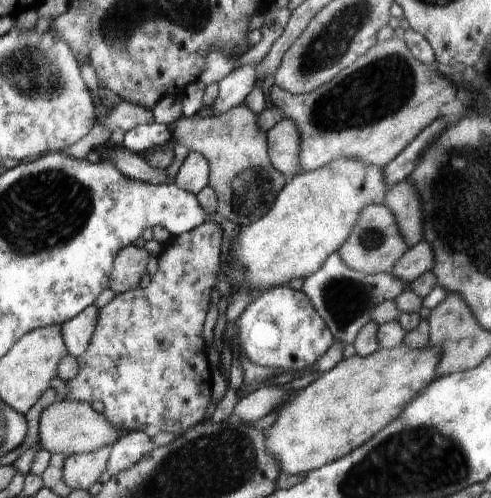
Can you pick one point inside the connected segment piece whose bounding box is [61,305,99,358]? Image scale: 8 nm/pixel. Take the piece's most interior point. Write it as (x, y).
(77, 333)

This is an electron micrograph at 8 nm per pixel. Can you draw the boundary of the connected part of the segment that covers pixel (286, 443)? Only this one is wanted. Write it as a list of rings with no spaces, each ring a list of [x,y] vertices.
[[[402,343],[391,349],[379,348],[368,356],[354,355],[343,358],[306,388],[296,391],[294,398],[290,398],[286,406],[278,409],[278,418],[267,432],[270,454],[281,460],[286,474],[292,475],[304,475],[348,456],[354,450],[360,449],[365,442],[372,440],[385,426],[396,421],[405,412],[406,406],[414,402],[414,398],[418,398],[424,390],[430,388],[439,377],[442,357],[442,350],[438,346],[418,350],[417,347]]]

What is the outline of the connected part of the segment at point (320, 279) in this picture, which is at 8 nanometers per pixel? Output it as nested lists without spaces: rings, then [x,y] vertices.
[[[333,253],[316,273],[304,279],[302,287],[302,292],[309,295],[309,300],[328,324],[333,337],[353,341],[360,328],[372,321],[374,308],[384,300],[396,300],[409,283],[394,278],[391,273],[364,274],[352,270],[339,253]]]

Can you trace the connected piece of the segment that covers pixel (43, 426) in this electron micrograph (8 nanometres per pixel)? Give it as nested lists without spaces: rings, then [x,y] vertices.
[[[68,399],[58,404],[48,406],[40,414],[38,422],[39,444],[48,450],[50,454],[62,454],[63,456],[93,453],[104,446],[111,446],[120,437],[118,430],[109,421],[106,413],[98,413],[91,403],[83,403]]]

